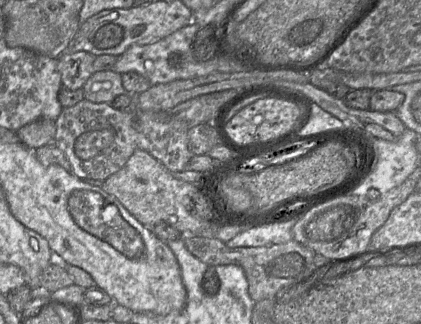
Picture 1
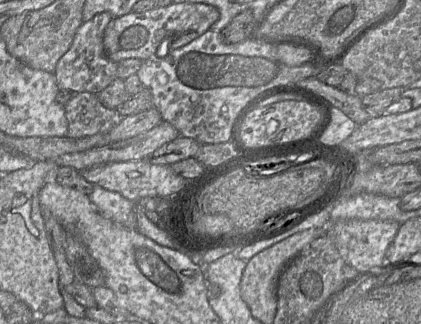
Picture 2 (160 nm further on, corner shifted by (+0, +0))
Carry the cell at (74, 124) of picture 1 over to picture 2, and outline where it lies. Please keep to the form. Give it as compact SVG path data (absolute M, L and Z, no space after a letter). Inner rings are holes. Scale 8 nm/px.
M89 92L75 94L63 108L68 122L67 136L71 138L106 133L123 119L116 109L106 108L97 95Z

